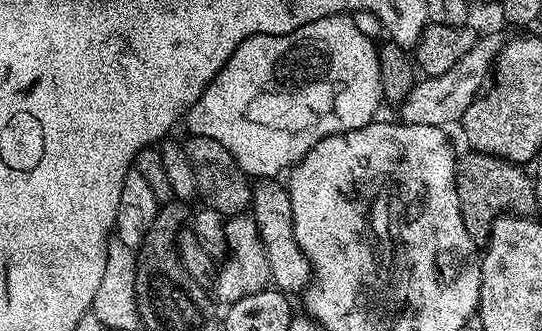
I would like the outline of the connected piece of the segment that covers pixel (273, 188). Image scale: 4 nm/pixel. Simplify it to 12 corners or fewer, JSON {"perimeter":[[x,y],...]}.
{"perimeter":[[252,186],[251,216],[272,284],[286,295],[310,284],[311,266],[293,234],[289,190]]}

